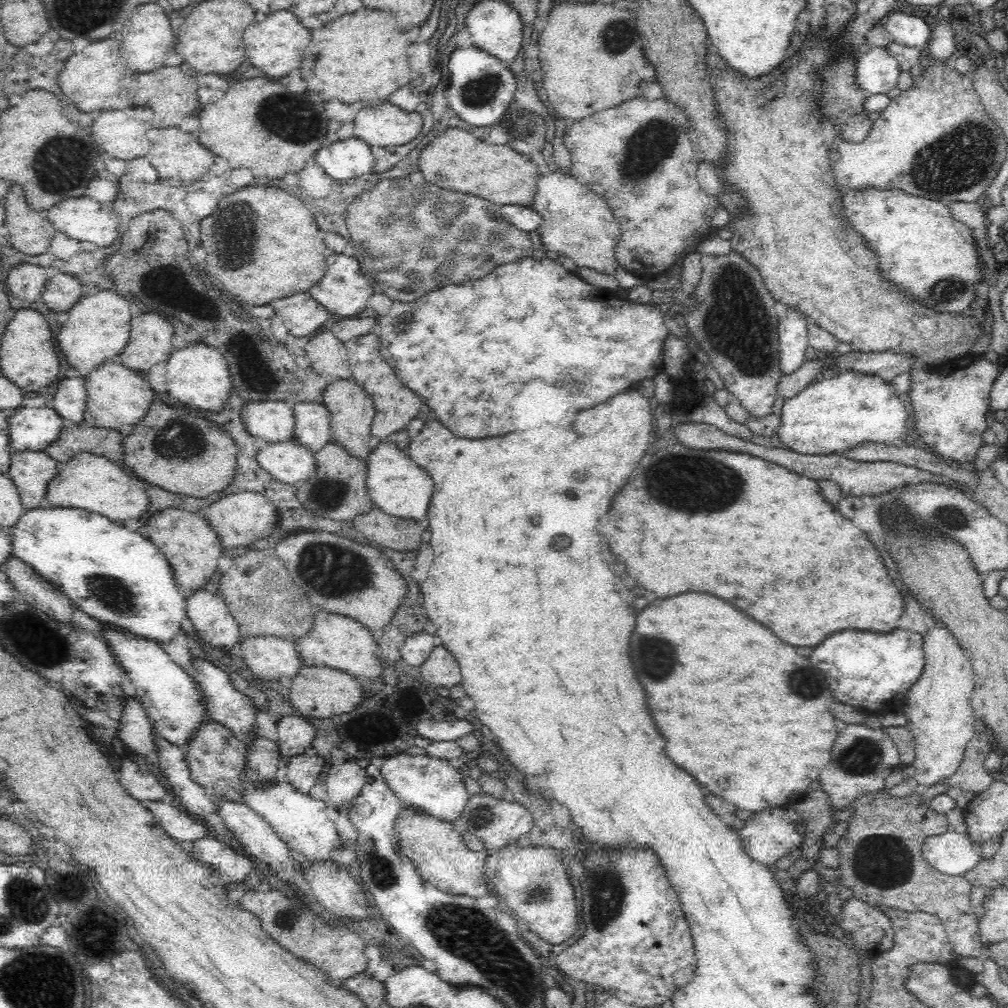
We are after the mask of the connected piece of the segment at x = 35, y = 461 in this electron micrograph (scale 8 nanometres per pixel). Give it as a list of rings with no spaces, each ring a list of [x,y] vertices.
[[[42,452],[11,453],[7,476],[16,486],[26,511],[45,507],[48,484],[58,476],[59,462]]]

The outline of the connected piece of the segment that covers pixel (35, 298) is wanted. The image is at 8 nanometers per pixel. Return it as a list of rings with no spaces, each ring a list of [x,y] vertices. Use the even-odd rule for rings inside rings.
[[[31,261],[26,264],[16,265],[8,271],[9,293],[20,300],[28,302],[38,302],[42,300],[41,296],[46,282],[49,280],[50,271],[36,266]]]

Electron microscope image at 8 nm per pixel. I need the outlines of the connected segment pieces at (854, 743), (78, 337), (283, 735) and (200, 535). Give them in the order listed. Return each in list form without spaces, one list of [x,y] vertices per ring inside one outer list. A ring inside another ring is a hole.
[[[850,723],[838,734],[832,746],[830,762],[822,768],[818,782],[820,790],[830,799],[831,810],[841,811],[861,796],[883,791],[886,778],[899,767],[901,767],[899,751],[883,728],[871,729],[863,723]]]
[[[106,286],[95,295],[84,296],[69,310],[68,320],[59,329],[59,348],[73,368],[86,378],[103,362],[117,360],[128,344],[131,331],[130,302]]]
[[[298,715],[283,716],[277,722],[279,751],[282,756],[300,756],[306,748],[314,746],[314,728],[306,722],[307,718]]]
[[[180,509],[164,510],[147,522],[147,530],[150,534],[149,540],[160,549],[170,563],[174,580],[183,594],[204,589],[204,585],[210,580],[217,580],[215,572],[224,551],[218,535],[207,519]]]

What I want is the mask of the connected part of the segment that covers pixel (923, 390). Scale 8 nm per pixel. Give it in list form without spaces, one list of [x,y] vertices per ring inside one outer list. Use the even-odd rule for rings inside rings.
[[[980,356],[976,358],[976,366],[968,366],[960,372],[928,372],[924,366],[911,368],[912,384],[906,393],[912,402],[913,424],[920,438],[928,446],[932,446],[931,452],[956,465],[972,465],[976,450],[983,445],[982,432],[986,430],[990,390],[1000,374],[1000,367],[998,361],[990,361]],[[970,368],[978,370],[970,372]]]

